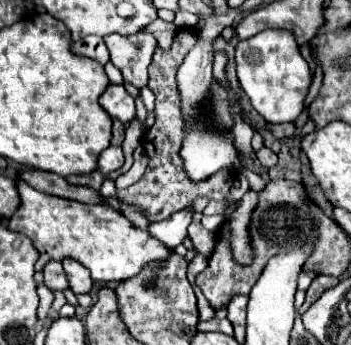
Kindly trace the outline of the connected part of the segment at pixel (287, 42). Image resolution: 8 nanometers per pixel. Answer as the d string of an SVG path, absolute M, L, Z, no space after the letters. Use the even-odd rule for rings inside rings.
M263 30L251 40L243 40L235 48L237 78L251 100L251 106L271 124L293 122L305 108L307 90L311 86L311 70L301 56L295 36L285 30Z

